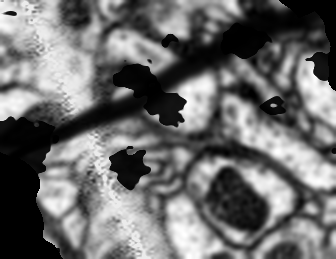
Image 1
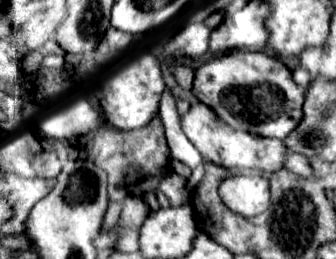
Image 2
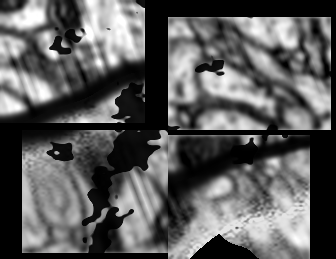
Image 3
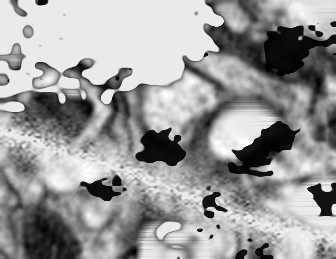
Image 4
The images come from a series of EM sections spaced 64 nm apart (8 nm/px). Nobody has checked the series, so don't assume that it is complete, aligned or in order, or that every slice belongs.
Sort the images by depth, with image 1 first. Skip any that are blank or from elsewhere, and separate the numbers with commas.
1, 4, 3, 2

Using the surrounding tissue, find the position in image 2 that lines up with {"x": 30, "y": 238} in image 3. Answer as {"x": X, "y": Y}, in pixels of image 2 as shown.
{"x": 153, "y": 257}

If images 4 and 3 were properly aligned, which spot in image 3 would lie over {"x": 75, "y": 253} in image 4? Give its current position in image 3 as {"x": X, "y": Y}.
{"x": 191, "y": 218}

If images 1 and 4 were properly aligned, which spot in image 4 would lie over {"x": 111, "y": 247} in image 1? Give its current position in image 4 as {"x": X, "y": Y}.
{"x": 82, "y": 254}

